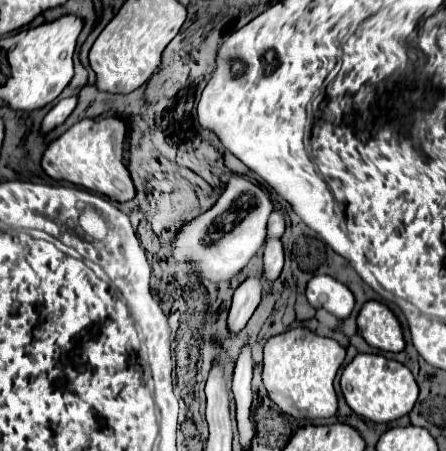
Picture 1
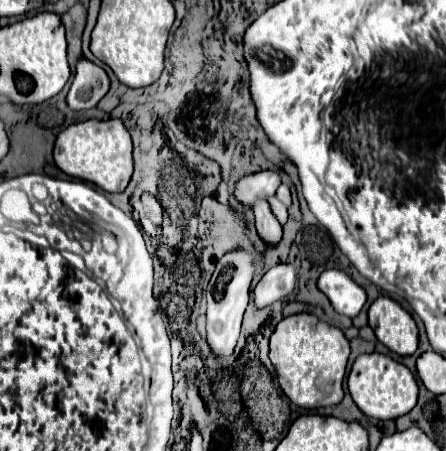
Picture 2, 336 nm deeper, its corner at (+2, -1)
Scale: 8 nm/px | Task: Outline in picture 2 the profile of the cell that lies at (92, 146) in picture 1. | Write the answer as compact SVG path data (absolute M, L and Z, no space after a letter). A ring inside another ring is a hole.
M84 120L58 134L54 162L68 176L92 182L104 192L122 192L132 178L132 140L122 120Z

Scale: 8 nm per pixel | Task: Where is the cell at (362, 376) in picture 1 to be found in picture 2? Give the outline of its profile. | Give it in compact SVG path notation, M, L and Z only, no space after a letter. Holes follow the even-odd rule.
M378 352L360 354L354 360L352 370L348 374L348 390L354 402L358 404L358 408L366 416L372 416L378 420L394 420L398 416L404 416L416 406L416 400L418 400L418 384L412 372L404 364Z

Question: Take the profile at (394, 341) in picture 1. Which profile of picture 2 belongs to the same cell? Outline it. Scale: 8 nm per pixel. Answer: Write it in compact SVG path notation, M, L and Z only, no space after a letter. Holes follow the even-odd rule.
M378 296L368 310L368 324L376 338L392 352L410 356L418 348L418 326L410 312L406 312L396 300Z

